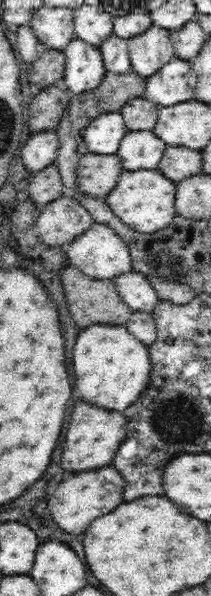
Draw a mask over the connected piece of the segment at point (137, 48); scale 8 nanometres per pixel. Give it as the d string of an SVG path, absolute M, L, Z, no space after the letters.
M154 23L140 35L127 41L131 69L143 78L149 78L176 57L170 31Z

